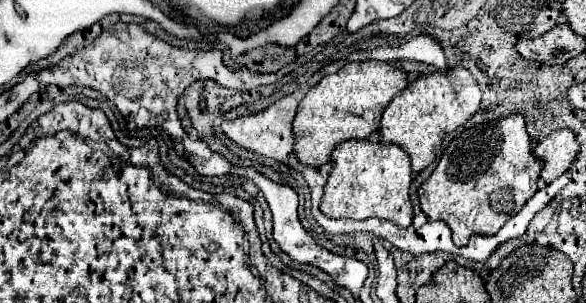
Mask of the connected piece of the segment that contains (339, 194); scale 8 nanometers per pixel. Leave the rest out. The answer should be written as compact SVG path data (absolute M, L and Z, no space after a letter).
M348 139L340 143L330 157L332 173L324 187L324 199L320 209L324 215L340 219L388 219L400 227L412 223L412 201L410 201L410 183L412 167L406 151L394 143L380 143L368 139Z

